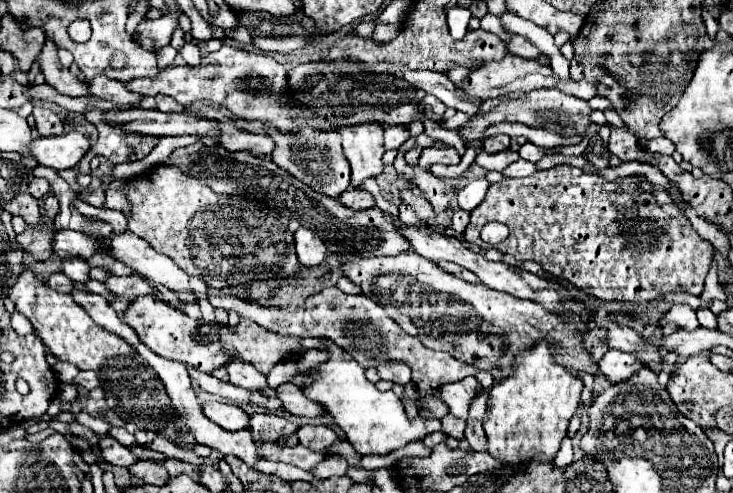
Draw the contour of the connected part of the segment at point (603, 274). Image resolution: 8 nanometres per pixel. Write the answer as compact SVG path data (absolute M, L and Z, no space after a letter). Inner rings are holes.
M568 164L554 166L526 178L504 178L502 182L492 184L484 202L472 210L472 220L464 232L464 240L480 246L482 250L496 248L502 254L514 256L516 262L538 262L548 274L566 278L586 296L632 304L652 302L660 294L674 290L700 296L714 250L698 236L688 218L674 206L672 198L662 188L656 188L638 176L606 182L598 174L584 174L584 170ZM616 214L624 216L622 222L618 222ZM494 220L506 224L510 234L504 242L488 246L482 242L480 230Z

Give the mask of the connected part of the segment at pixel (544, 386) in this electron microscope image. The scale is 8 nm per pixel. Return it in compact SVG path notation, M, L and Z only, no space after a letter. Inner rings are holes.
M546 340L516 356L516 370L504 382L494 384L488 396L484 432L488 438L486 452L504 466L520 470L528 462L554 460L566 428L580 406L584 384L570 370L554 362L552 348Z

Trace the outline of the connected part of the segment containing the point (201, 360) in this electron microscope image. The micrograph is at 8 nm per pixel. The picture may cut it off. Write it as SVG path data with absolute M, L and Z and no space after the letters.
M152 296L134 298L128 306L128 310L124 312L122 320L126 320L126 324L130 324L130 328L134 328L134 332L138 334L142 344L146 344L158 356L168 358L168 360L178 360L178 362L182 362L186 366L194 366L202 372L212 372L212 370L224 366L228 362L228 358L238 354L240 358L250 362L260 374L268 376L270 370L274 368L274 364L286 360L292 354L302 354L302 350L298 346L300 338L278 336L278 334L268 332L248 320L242 320L234 332L228 326L220 326L220 324L216 324L216 326L202 324L200 326L200 322L190 320L184 312L178 312L176 308L172 308L164 302L158 302Z

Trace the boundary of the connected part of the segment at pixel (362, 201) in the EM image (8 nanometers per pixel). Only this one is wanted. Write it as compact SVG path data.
M356 188L356 190L346 190L342 196L338 196L338 202L344 204L346 208L352 208L352 210L368 210L368 208L374 208L374 198L370 192L362 190L362 188Z

